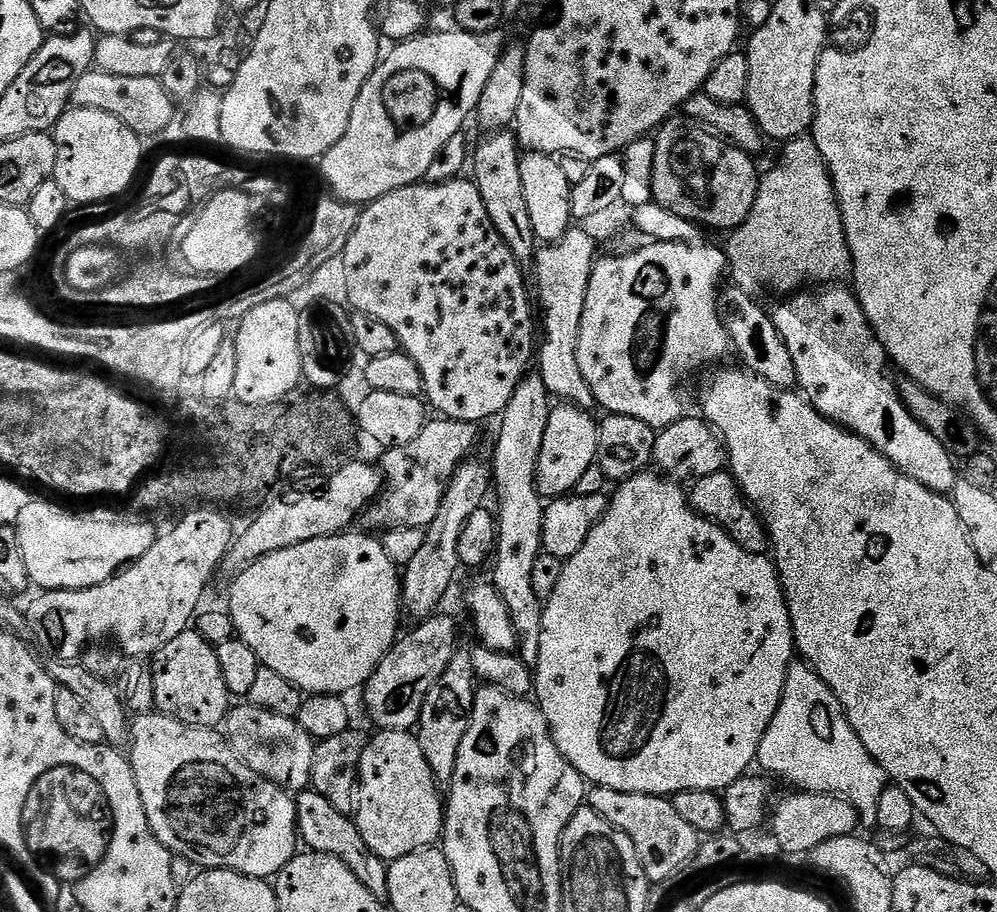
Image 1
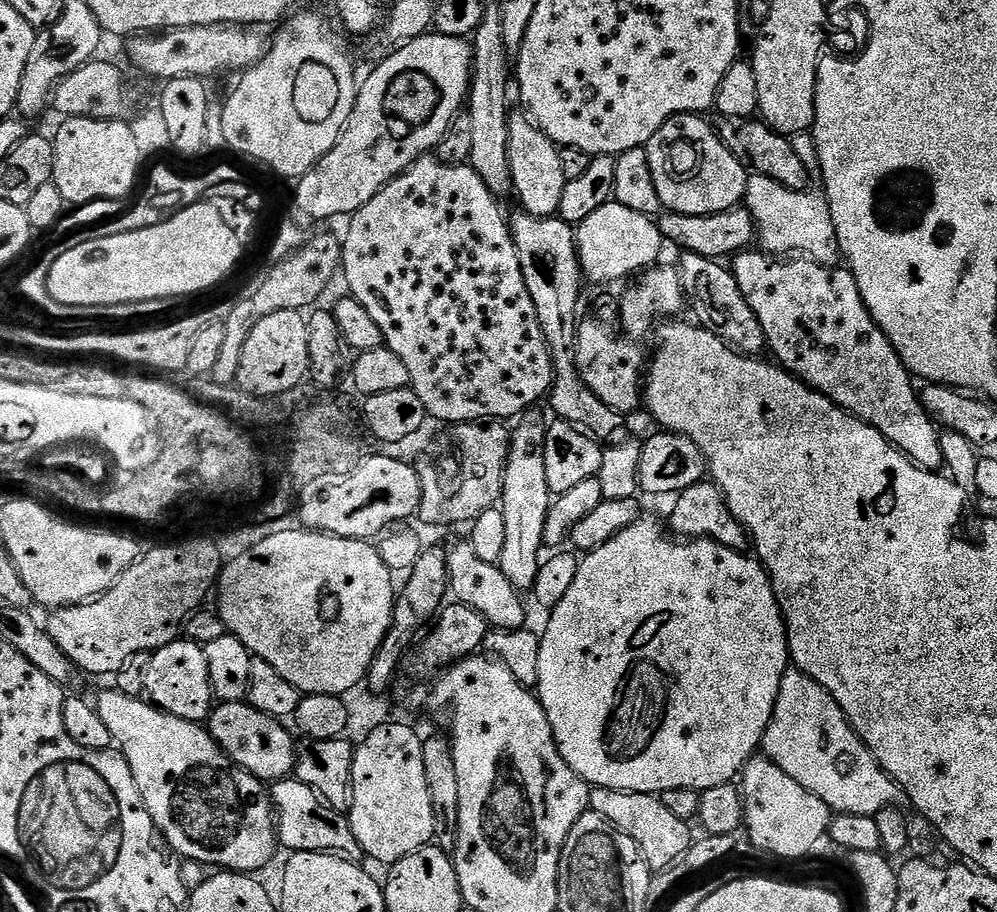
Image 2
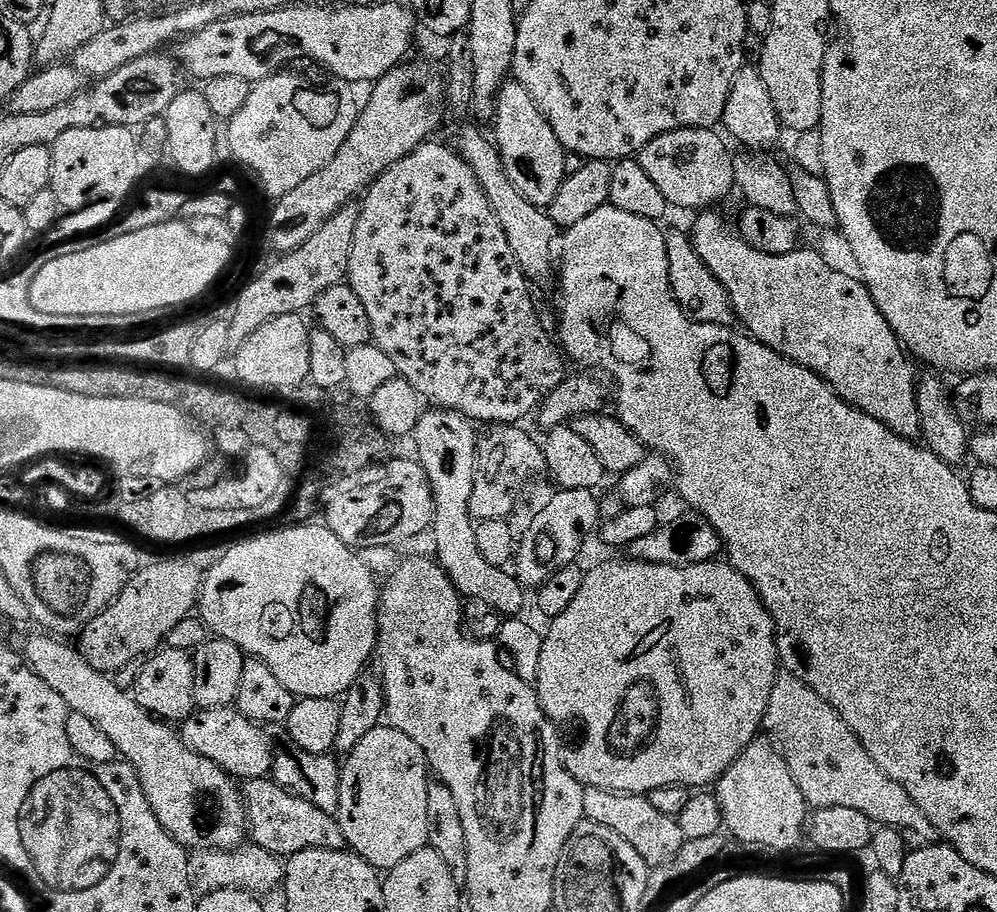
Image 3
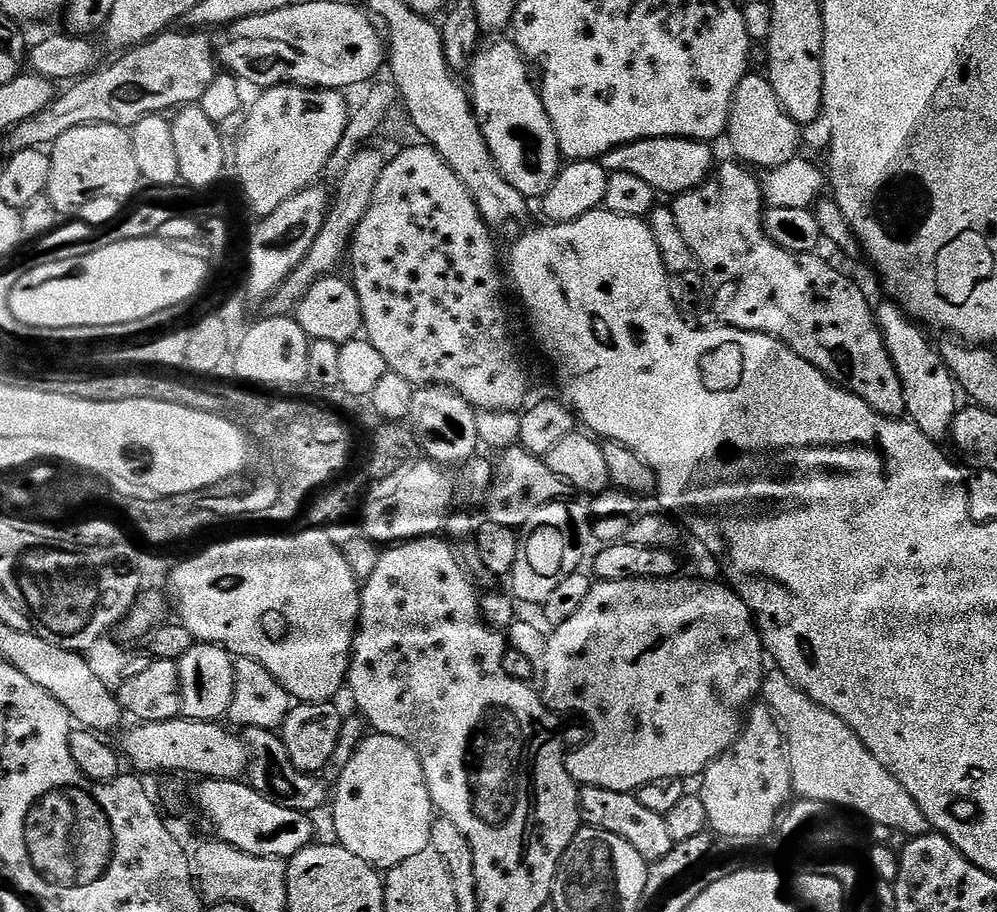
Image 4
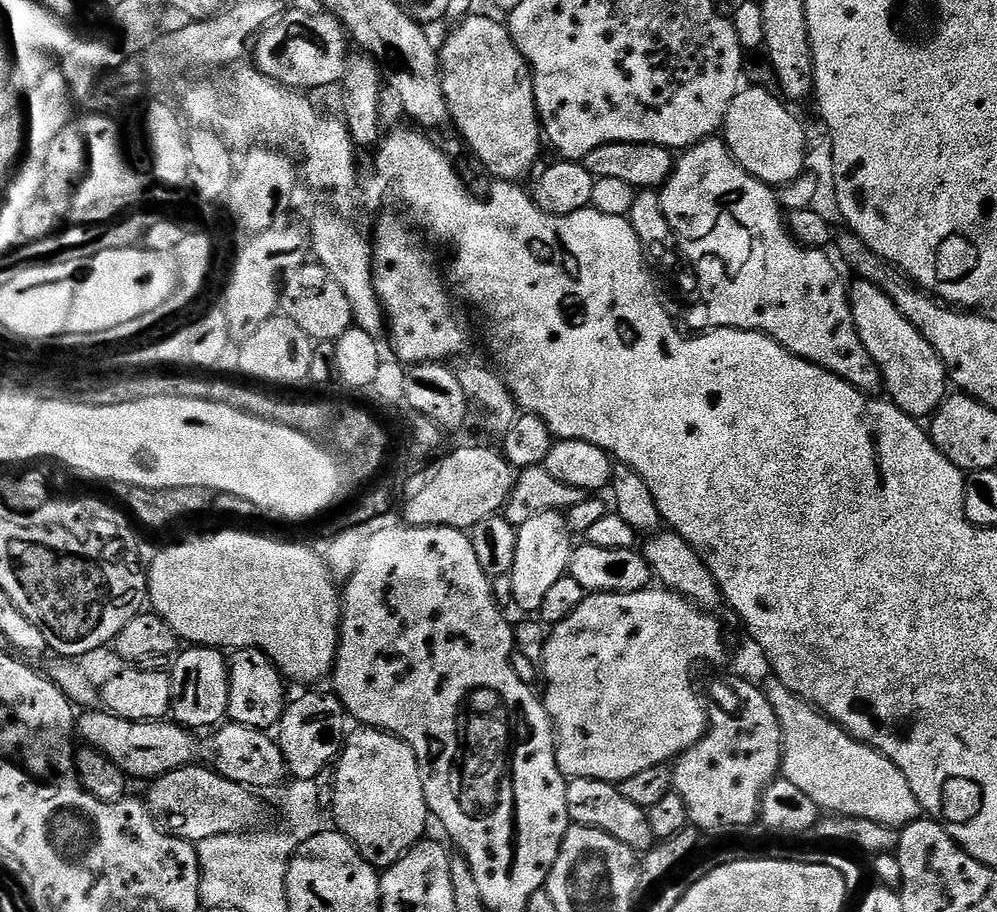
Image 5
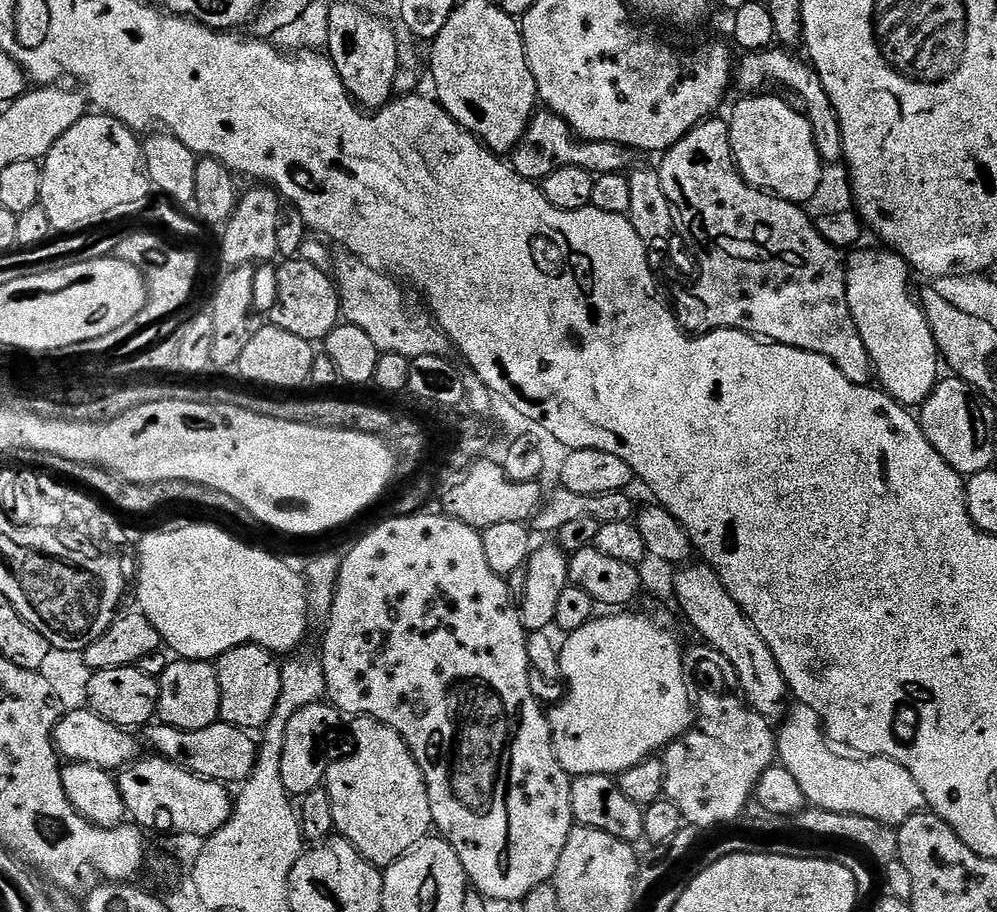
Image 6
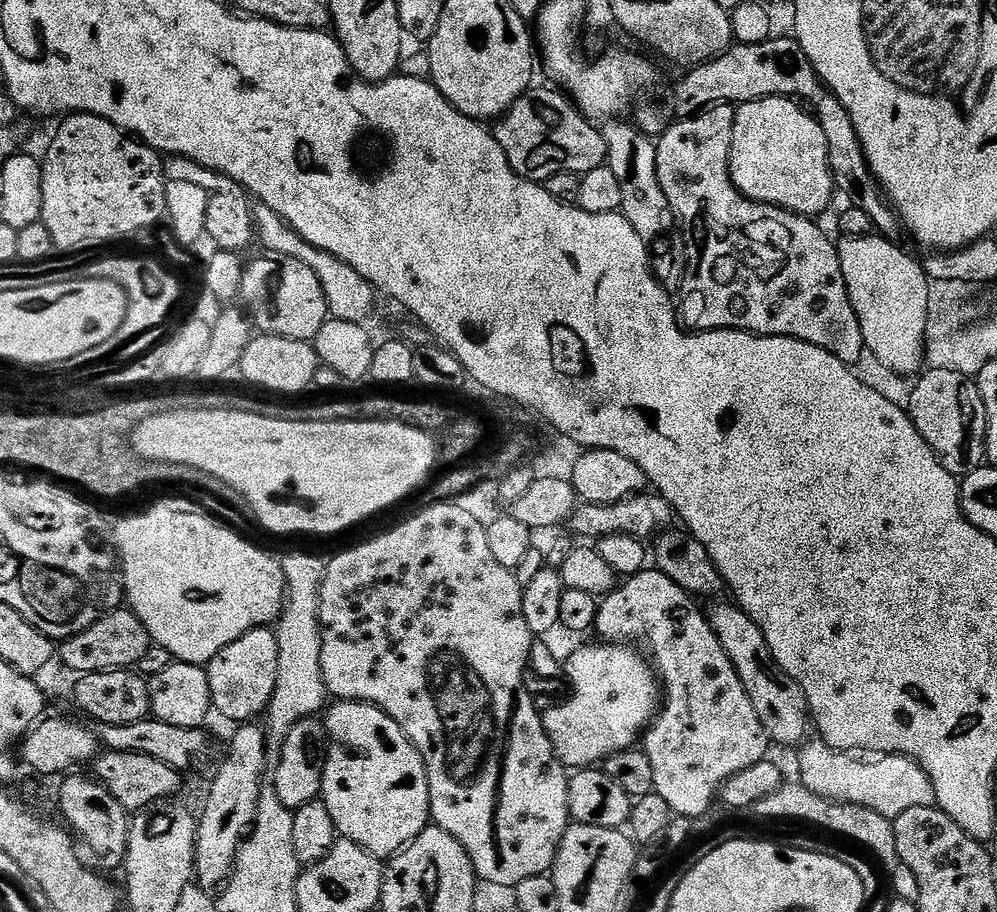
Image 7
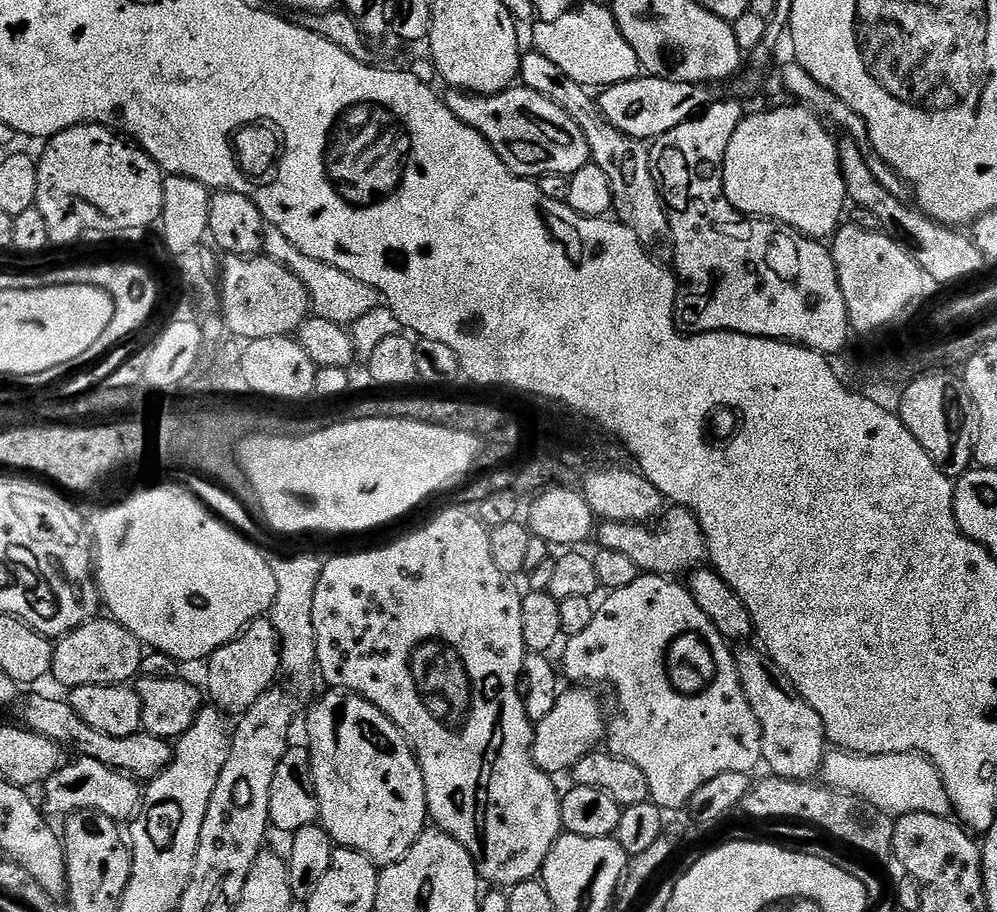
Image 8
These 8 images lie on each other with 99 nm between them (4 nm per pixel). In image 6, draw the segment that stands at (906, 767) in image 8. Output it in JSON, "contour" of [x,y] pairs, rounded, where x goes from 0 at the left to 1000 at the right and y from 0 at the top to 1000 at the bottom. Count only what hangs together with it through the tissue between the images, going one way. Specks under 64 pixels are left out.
{"contour":[[[798,770],[795,773],[785,786],[786,795],[780,798],[780,833],[788,844],[792,844],[792,849],[796,849],[800,862],[804,862],[807,878],[813,885],[861,893],[865,897],[877,897],[896,906],[905,905],[909,897],[928,889],[925,866],[921,857],[913,853],[913,844],[909,844],[909,840],[888,829],[856,831],[844,827],[828,810],[820,783],[816,783],[816,779],[807,772]]]}

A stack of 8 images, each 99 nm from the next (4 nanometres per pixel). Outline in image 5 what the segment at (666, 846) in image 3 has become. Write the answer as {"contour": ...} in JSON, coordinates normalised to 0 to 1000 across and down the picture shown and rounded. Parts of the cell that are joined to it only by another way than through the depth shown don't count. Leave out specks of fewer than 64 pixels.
{"contour":[[[574,853],[570,855],[568,875],[575,905],[604,910],[620,919],[620,923],[632,928],[639,936],[651,935],[659,924],[649,889],[636,884],[636,879],[632,879],[632,875],[628,875],[628,871],[624,871],[619,861],[596,853]]]}

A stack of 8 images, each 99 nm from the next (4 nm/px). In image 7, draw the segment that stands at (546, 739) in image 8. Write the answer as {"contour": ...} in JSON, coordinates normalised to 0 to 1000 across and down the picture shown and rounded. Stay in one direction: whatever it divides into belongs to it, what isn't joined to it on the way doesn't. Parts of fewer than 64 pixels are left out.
{"contour":[[[597,704],[586,706],[568,724],[568,741],[574,749],[574,764],[567,772],[545,782],[546,799],[562,837],[570,844],[581,844],[601,839],[609,829],[635,819],[656,788],[664,768],[664,751],[651,725],[637,715],[637,709],[626,704]]]}

